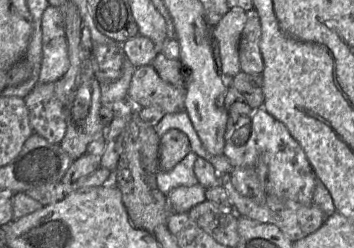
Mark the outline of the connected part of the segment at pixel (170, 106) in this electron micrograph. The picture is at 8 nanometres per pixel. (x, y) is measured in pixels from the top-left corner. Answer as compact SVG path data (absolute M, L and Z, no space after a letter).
M152 65L137 67L128 89L128 101L136 108L155 106L166 113L186 111L187 90L161 79Z

